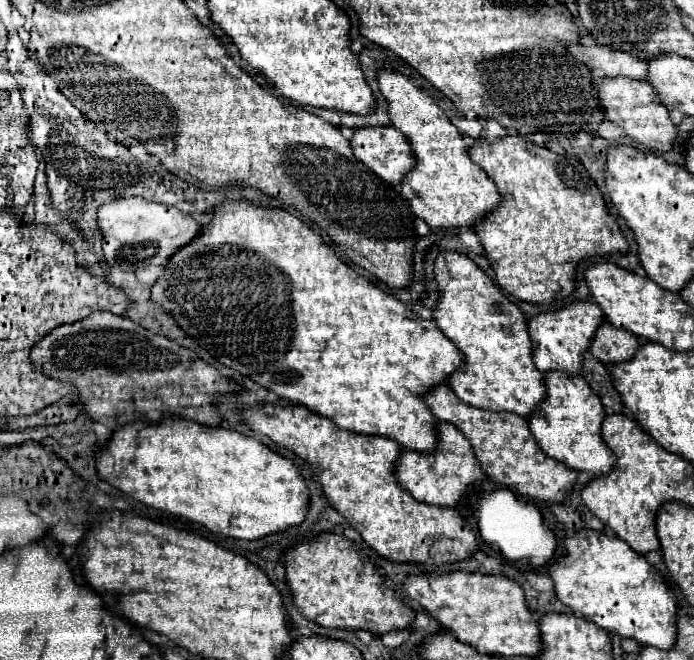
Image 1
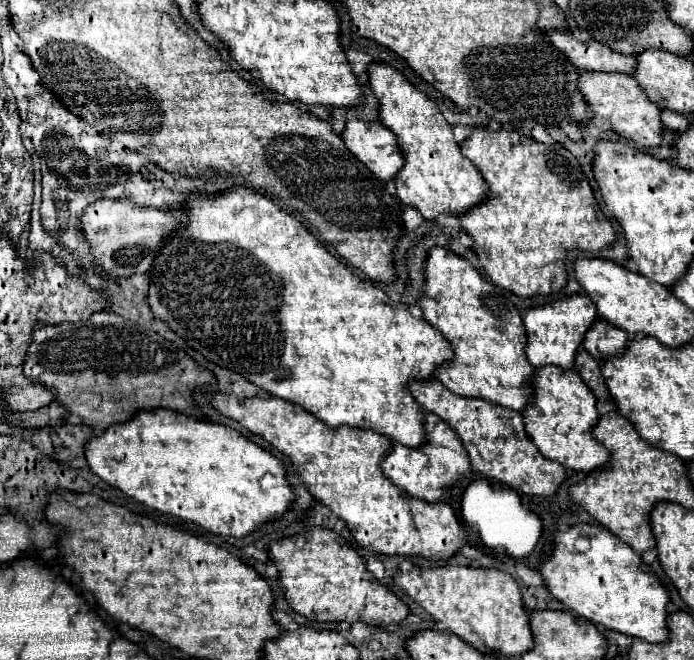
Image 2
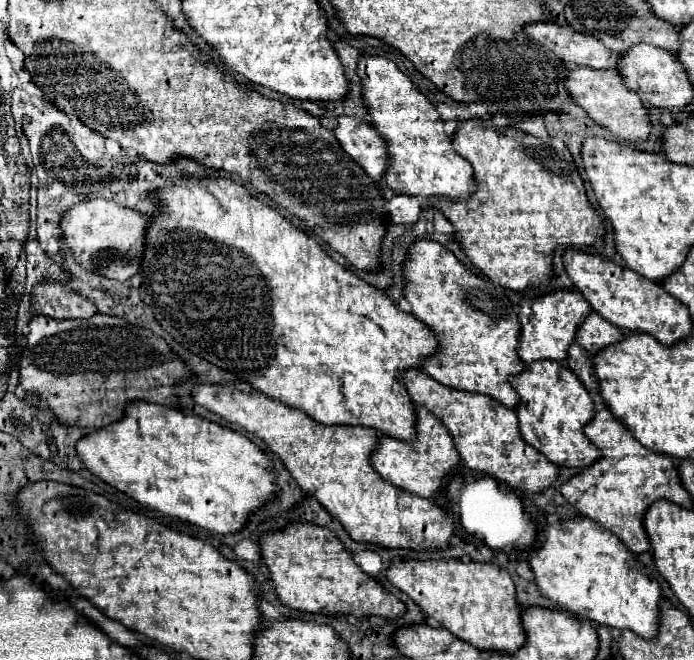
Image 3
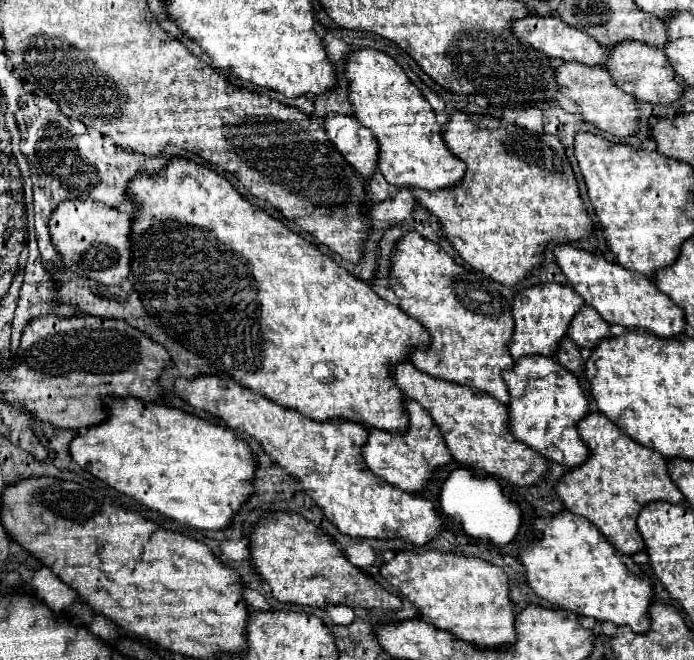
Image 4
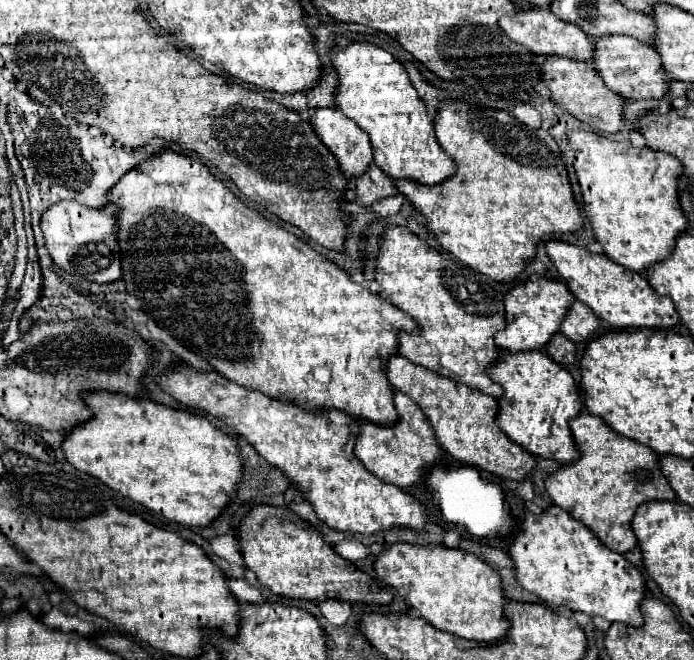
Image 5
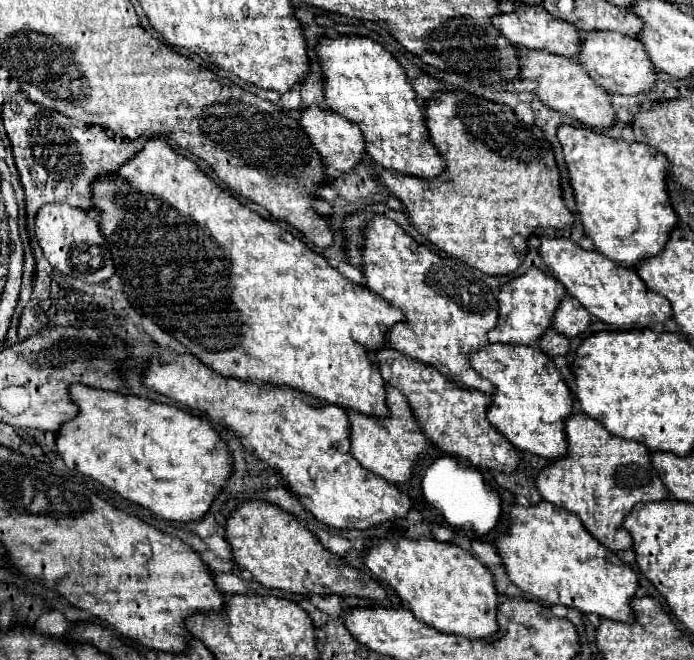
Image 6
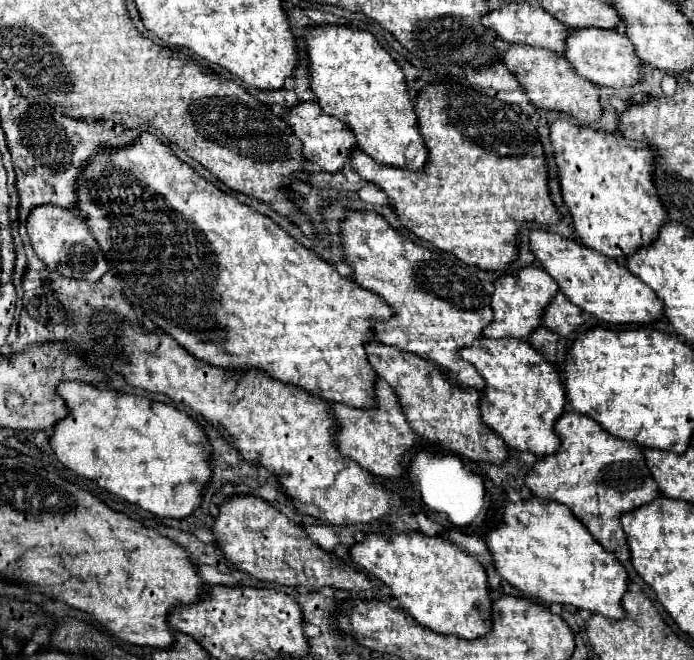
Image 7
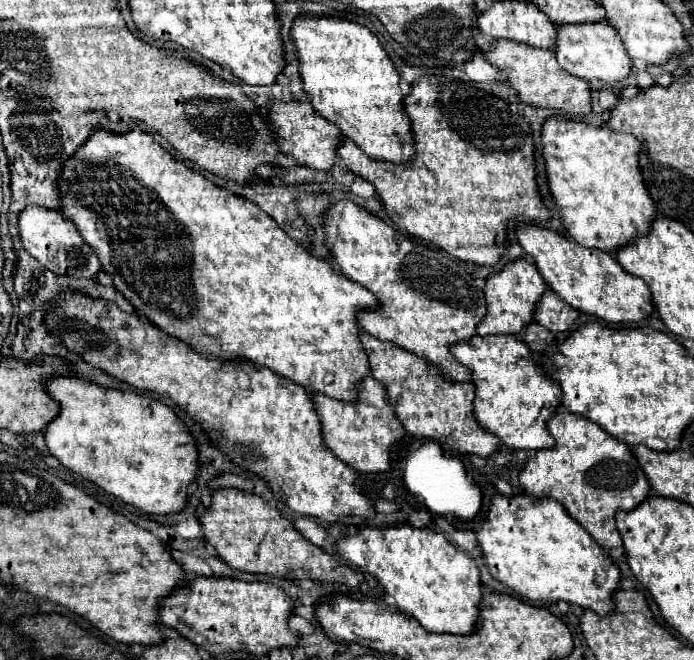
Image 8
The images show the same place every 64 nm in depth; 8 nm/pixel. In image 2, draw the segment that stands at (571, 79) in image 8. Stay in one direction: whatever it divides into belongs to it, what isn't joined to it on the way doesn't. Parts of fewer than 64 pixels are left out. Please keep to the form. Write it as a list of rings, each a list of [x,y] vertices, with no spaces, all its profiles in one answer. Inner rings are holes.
[[[580,72],[578,90],[586,98],[590,112],[606,120],[616,134],[626,140],[632,140],[640,146],[658,146],[660,144],[660,108],[648,100],[648,96],[638,88],[638,84],[626,74],[610,74],[610,72]]]

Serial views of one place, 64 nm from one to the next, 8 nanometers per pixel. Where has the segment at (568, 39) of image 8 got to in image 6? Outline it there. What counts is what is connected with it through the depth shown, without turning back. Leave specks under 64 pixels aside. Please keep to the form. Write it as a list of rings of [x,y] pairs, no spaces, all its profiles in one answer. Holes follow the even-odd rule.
[[[602,30],[586,32],[580,38],[580,52],[576,54],[576,62],[580,62],[588,72],[588,76],[594,78],[594,82],[604,86],[604,90],[608,92],[630,96],[650,90],[656,80],[656,68],[642,50],[642,44],[636,38],[618,32],[602,32]]]

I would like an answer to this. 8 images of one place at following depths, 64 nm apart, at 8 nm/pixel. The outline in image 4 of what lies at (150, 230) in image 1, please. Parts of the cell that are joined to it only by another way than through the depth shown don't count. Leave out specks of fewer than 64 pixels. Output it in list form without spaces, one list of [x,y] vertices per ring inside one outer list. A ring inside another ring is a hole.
[[[66,200],[50,214],[50,238],[68,270],[102,284],[120,284],[130,272],[130,214],[92,200]]]

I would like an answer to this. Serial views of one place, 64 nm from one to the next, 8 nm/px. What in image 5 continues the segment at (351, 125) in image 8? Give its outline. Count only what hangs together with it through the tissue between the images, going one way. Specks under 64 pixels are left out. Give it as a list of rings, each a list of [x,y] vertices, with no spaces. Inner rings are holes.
[[[354,42],[344,48],[334,46],[328,56],[338,74],[336,110],[354,120],[370,136],[374,162],[384,174],[432,186],[456,172],[454,162],[436,142],[432,116],[426,114],[426,106],[410,84],[404,66],[390,52],[370,42]]]

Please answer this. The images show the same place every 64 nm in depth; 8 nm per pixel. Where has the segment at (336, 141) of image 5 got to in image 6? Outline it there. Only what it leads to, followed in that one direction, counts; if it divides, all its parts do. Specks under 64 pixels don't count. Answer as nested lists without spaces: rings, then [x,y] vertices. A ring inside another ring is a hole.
[[[310,106],[304,108],[300,112],[298,118],[302,130],[306,130],[306,136],[310,138],[310,144],[314,146],[314,150],[318,150],[318,154],[322,154],[322,160],[326,162],[328,168],[338,170],[338,172],[348,172],[354,168],[356,162],[362,160],[364,156],[364,142],[362,142],[362,132],[358,130],[356,124],[344,120],[340,114],[334,112],[326,112],[318,106]]]

